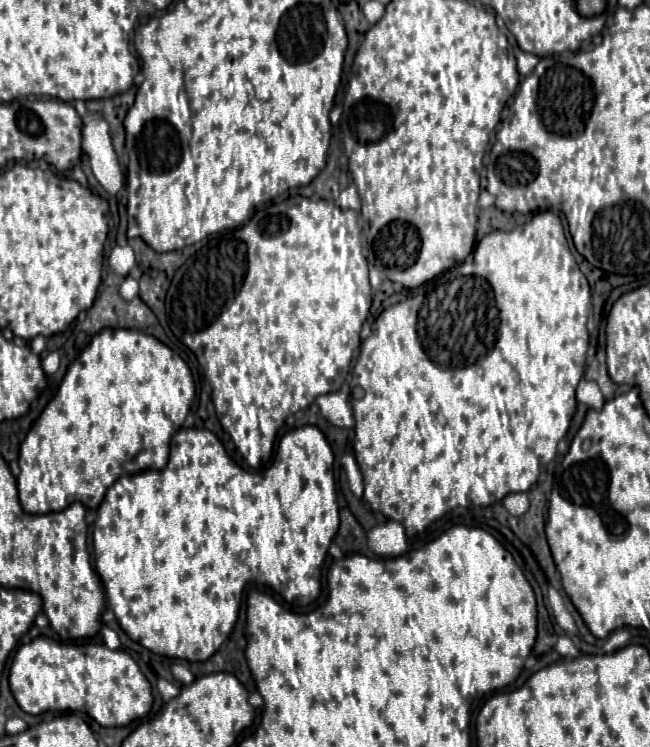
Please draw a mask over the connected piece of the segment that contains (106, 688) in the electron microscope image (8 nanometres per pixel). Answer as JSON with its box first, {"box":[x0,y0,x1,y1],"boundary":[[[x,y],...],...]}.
{"box":[9,637,153,727],"boundary":[[[35,637],[17,649],[9,669],[9,685],[23,711],[39,715],[45,711],[83,711],[103,727],[127,725],[149,713],[153,695],[151,685],[139,671],[139,665],[123,649],[111,651],[103,643],[59,643],[49,637]]]}

